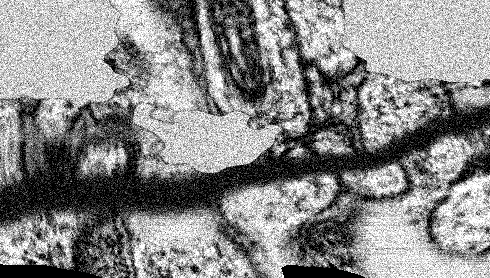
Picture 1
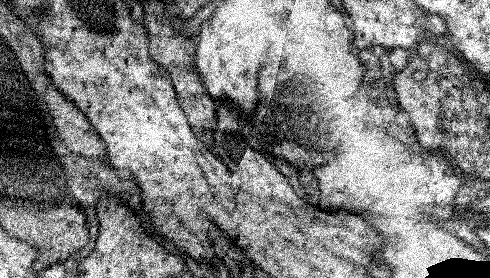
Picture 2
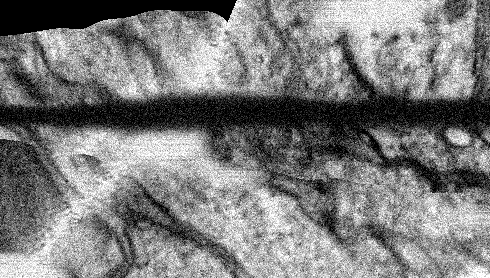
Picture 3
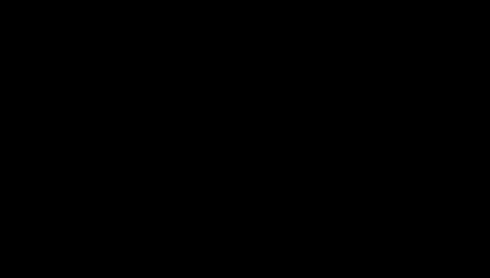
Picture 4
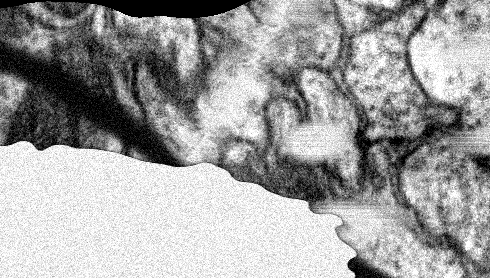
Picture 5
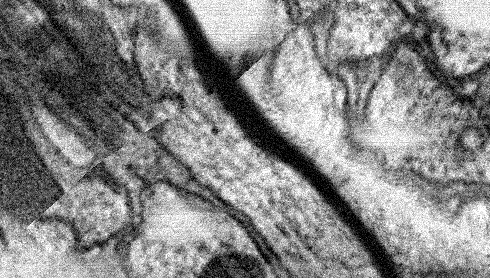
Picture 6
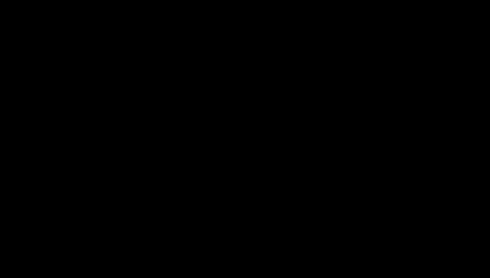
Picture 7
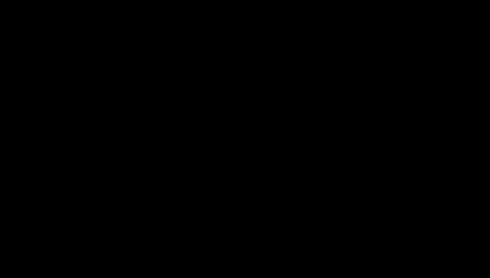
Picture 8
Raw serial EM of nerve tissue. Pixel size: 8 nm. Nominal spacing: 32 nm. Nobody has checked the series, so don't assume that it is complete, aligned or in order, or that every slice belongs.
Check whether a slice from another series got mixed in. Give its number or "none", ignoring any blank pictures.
1

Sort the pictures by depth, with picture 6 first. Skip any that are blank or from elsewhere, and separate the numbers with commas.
6, 3, 2, 5

